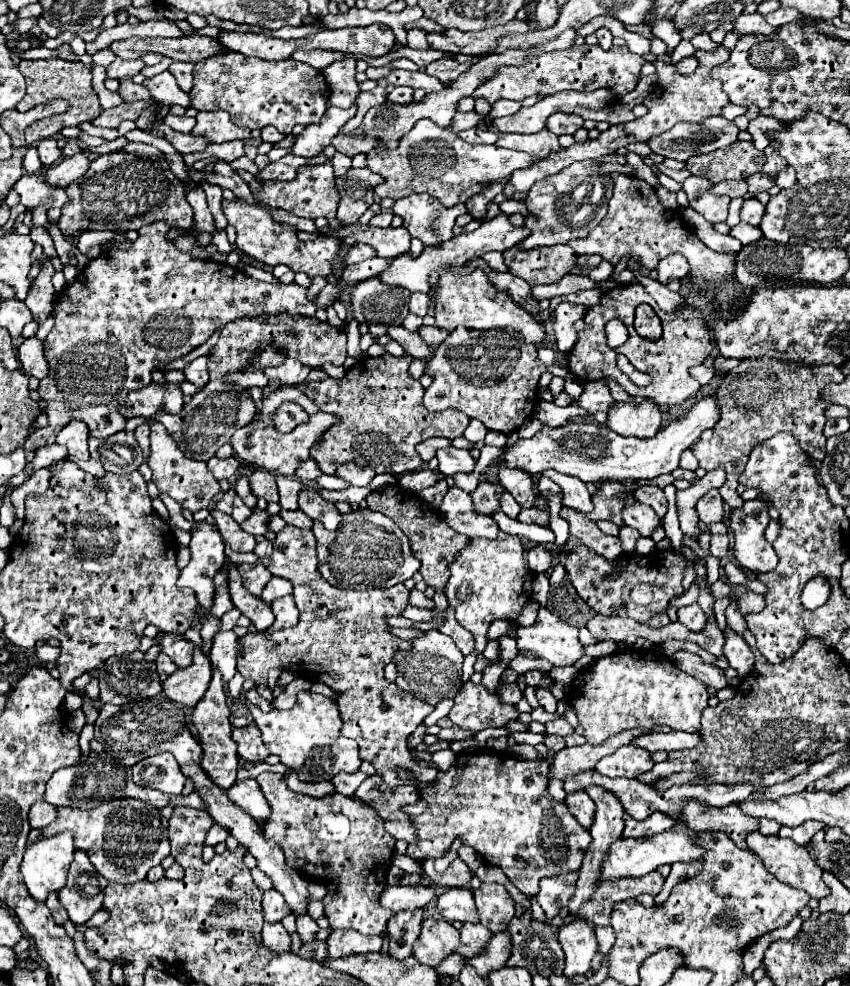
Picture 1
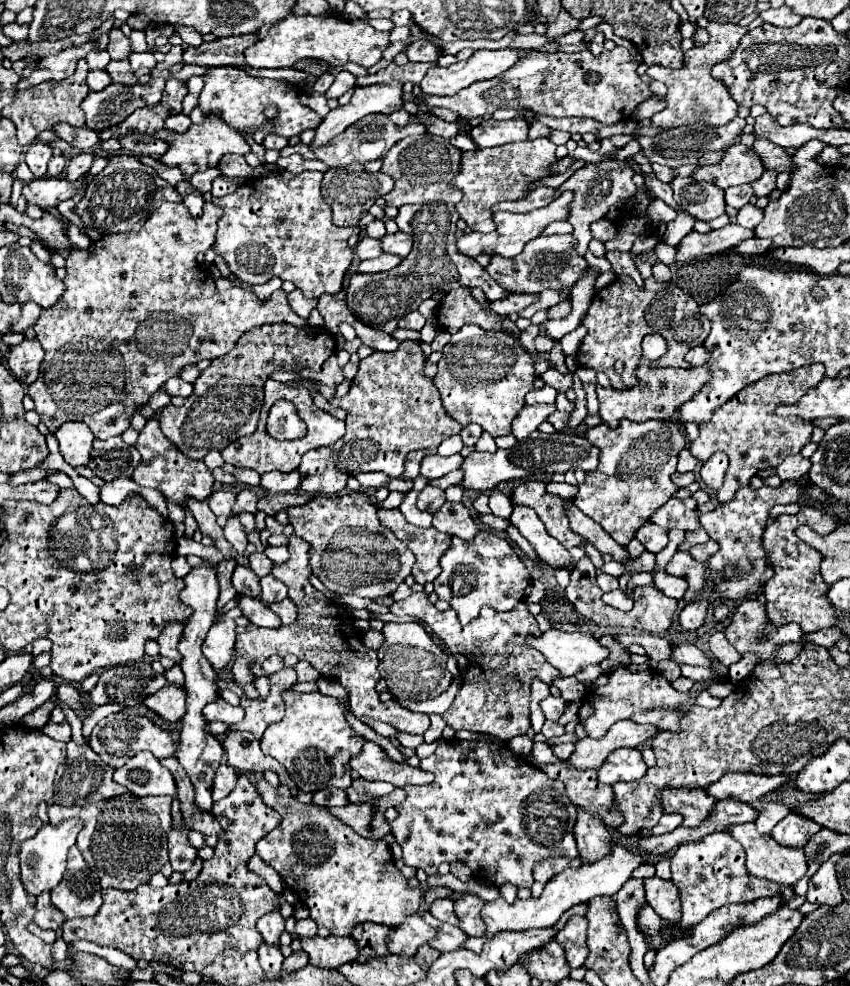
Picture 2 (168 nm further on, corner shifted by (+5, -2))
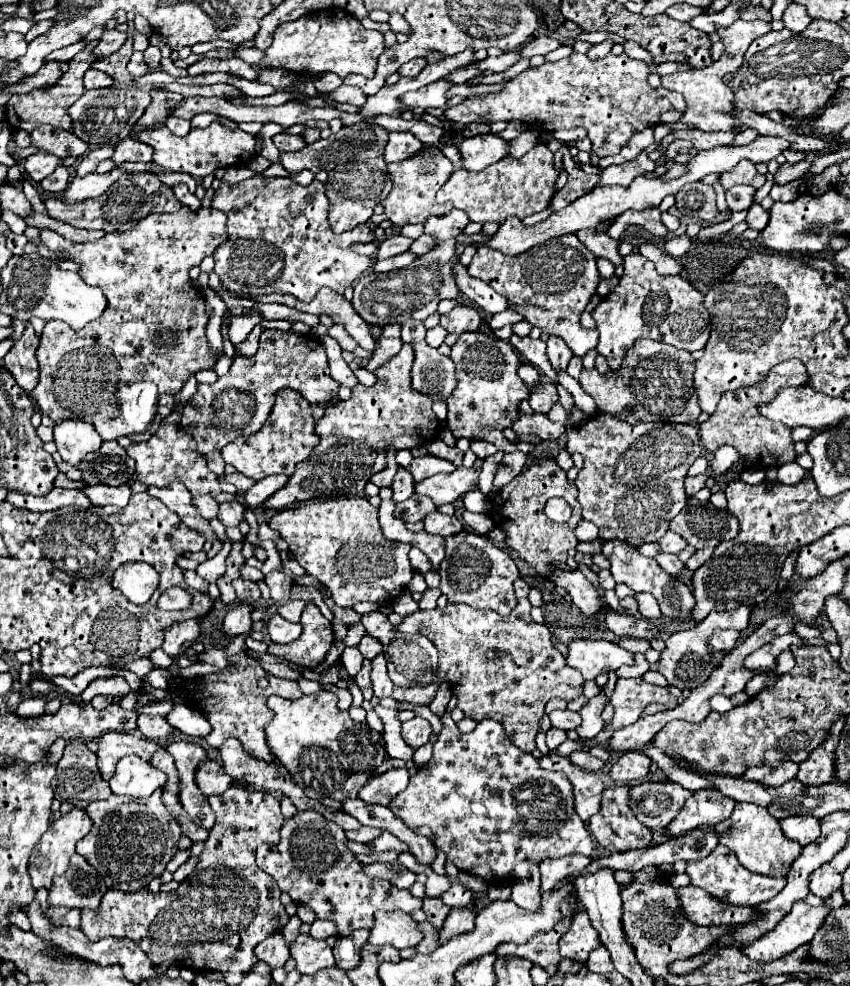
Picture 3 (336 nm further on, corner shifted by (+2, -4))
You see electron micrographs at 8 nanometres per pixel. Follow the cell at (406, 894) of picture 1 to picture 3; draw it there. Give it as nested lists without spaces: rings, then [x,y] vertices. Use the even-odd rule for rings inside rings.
[[[454,882],[454,884],[450,886],[450,890],[444,892],[440,898],[442,898],[442,902],[444,902],[446,906],[450,906],[450,908],[466,908],[466,906],[474,904],[472,890],[468,890],[466,886],[462,886],[462,884],[458,884],[458,882]]]

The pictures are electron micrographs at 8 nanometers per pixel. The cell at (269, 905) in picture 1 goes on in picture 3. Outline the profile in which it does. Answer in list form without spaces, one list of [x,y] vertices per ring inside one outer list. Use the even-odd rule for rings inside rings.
[[[272,934],[254,948],[254,956],[258,958],[258,962],[268,964],[270,968],[282,968],[286,960],[290,958],[290,952],[288,952],[284,936]]]

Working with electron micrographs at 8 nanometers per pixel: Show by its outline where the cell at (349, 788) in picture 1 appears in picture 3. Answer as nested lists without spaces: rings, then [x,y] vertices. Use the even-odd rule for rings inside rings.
[[[398,768],[398,770],[390,770],[382,776],[372,778],[358,794],[360,800],[368,802],[368,804],[380,804],[380,806],[388,806],[390,800],[406,790],[408,786],[408,770],[406,768]]]

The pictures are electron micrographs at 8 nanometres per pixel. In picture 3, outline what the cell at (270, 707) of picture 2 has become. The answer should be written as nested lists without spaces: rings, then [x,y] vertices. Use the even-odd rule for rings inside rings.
[[[244,651],[229,656],[227,664],[234,666],[233,670],[228,674],[208,674],[208,676],[200,676],[200,678],[178,678],[172,676],[170,678],[170,686],[166,690],[158,690],[152,688],[146,680],[142,680],[140,690],[144,690],[148,694],[150,700],[160,702],[164,700],[170,692],[182,692],[186,704],[190,704],[192,708],[198,708],[204,718],[212,724],[212,732],[204,738],[212,748],[220,748],[222,742],[226,738],[238,738],[244,746],[244,750],[248,754],[252,754],[252,758],[262,758],[266,762],[274,762],[274,754],[270,754],[270,748],[266,746],[266,734],[264,734],[264,726],[270,722],[272,712],[266,708],[266,700],[272,695],[279,695],[283,698],[294,700],[302,696],[297,681],[287,680],[275,677],[260,668],[260,664],[252,658],[248,658]],[[260,678],[267,678],[269,684],[266,688],[258,686]]]

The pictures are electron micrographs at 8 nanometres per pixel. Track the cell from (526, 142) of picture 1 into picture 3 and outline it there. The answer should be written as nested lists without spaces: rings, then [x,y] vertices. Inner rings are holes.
[[[536,144],[522,158],[502,158],[500,162],[488,166],[482,172],[468,172],[464,168],[456,170],[448,182],[438,190],[438,202],[452,202],[454,208],[464,210],[472,222],[498,222],[502,224],[508,216],[526,218],[544,210],[554,194],[558,172],[554,170],[554,154],[546,144]]]

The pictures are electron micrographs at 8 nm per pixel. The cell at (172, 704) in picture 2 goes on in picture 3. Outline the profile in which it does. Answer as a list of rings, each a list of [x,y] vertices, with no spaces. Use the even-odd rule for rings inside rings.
[[[138,716],[138,730],[144,738],[148,740],[158,740],[158,738],[164,738],[168,736],[174,728],[166,722],[164,716]]]

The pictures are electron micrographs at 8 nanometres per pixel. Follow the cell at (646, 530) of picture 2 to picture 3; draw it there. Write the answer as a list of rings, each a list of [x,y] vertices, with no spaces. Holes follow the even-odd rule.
[[[666,532],[666,536],[660,540],[660,552],[672,552],[672,554],[678,554],[686,548],[686,542],[682,536],[674,534],[674,532]]]

